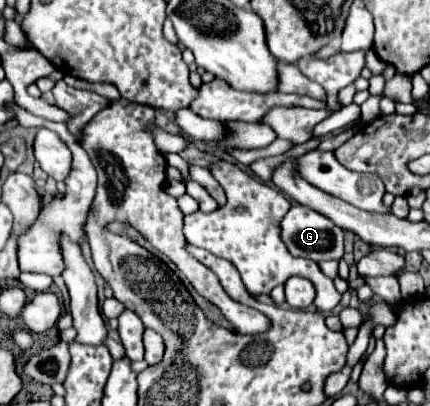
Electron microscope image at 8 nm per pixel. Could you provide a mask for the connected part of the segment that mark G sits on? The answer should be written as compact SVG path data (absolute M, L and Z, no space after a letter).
M292 205L292 209L282 219L282 241L286 243L288 251L294 257L312 259L316 263L328 261L328 259L340 261L344 255L344 233L342 233L342 229L338 225L330 223L330 219L326 219L324 215L310 211L310 207L304 207L304 205Z

